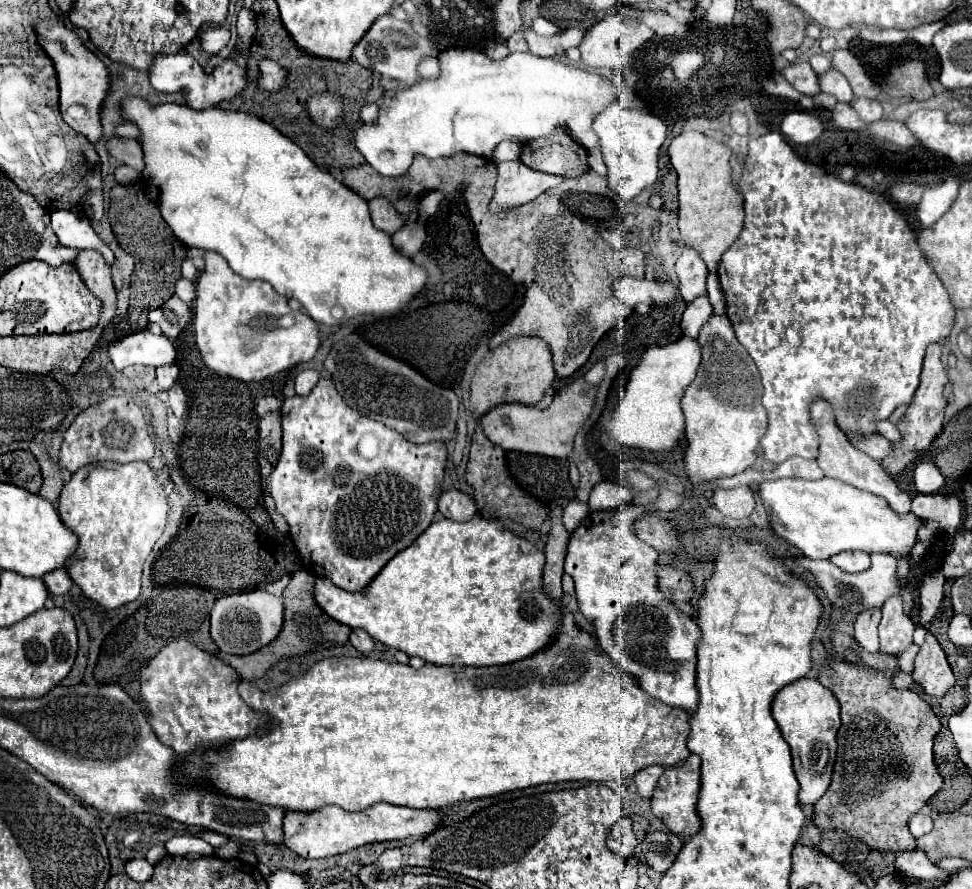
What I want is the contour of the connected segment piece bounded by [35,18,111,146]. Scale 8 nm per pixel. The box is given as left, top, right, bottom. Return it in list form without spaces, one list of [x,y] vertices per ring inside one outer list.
[[[63,18],[55,20],[39,20],[37,24],[37,40],[43,46],[43,50],[53,58],[57,80],[59,80],[59,92],[61,92],[61,116],[63,120],[77,132],[81,132],[93,146],[103,138],[103,126],[101,126],[101,112],[103,102],[111,88],[111,72],[109,68],[83,46],[77,34],[65,28]]]

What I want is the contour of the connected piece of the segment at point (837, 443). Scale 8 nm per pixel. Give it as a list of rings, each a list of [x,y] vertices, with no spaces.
[[[815,398],[815,402],[811,404],[811,422],[813,422],[813,426],[815,426],[817,434],[819,434],[819,442],[821,442],[821,444],[819,444],[819,458],[817,458],[817,464],[819,464],[819,468],[825,472],[825,476],[837,478],[837,480],[841,480],[841,482],[847,482],[847,484],[859,488],[859,490],[867,490],[867,492],[871,492],[871,494],[877,494],[877,496],[885,498],[887,504],[891,506],[891,510],[897,512],[897,514],[909,512],[911,498],[909,498],[903,490],[899,490],[899,486],[895,484],[895,480],[891,480],[891,478],[887,476],[887,472],[883,472],[883,468],[881,468],[881,464],[879,464],[877,460],[873,460],[871,456],[867,456],[867,454],[855,450],[855,448],[847,442],[845,434],[843,434],[843,432],[837,428],[837,424],[835,424],[835,412],[833,412],[833,408],[831,408],[831,404],[829,404],[827,400]]]

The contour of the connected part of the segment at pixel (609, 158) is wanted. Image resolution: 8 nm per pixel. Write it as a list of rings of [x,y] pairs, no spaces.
[[[619,100],[605,106],[593,120],[593,132],[599,136],[599,150],[609,170],[609,187],[623,200],[635,198],[643,188],[651,188],[659,176],[659,150],[666,140],[666,124],[643,110],[625,108]]]

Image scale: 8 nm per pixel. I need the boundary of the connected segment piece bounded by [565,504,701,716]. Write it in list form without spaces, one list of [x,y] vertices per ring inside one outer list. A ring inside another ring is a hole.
[[[623,506],[619,510],[603,510],[591,512],[581,526],[571,534],[569,552],[565,558],[565,572],[575,580],[575,594],[579,602],[581,614],[595,626],[597,640],[615,664],[625,670],[629,676],[639,682],[637,686],[645,690],[649,696],[671,704],[673,708],[681,708],[687,716],[697,710],[699,692],[697,692],[697,646],[699,646],[699,626],[693,616],[683,614],[671,600],[663,596],[659,590],[657,564],[659,554],[643,544],[633,530],[633,522],[637,516],[643,516],[645,508],[641,506]]]

